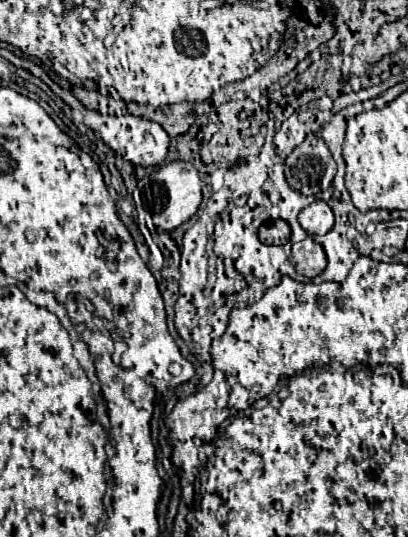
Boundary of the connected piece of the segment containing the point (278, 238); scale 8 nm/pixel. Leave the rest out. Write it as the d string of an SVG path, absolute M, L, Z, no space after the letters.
M282 219L268 221L260 227L258 235L260 235L260 241L264 245L284 245L284 243L290 241L290 227Z

